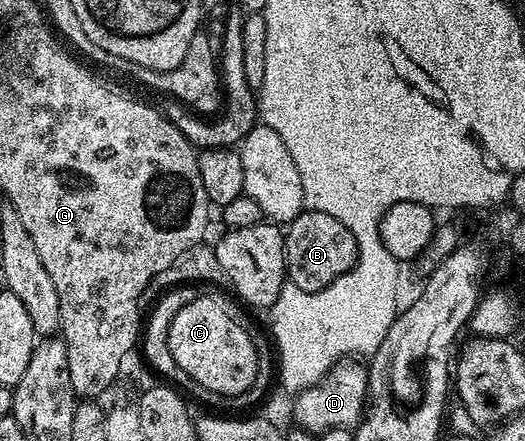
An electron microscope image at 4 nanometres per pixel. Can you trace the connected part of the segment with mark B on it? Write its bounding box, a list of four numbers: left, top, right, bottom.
[285,209,357,290]

